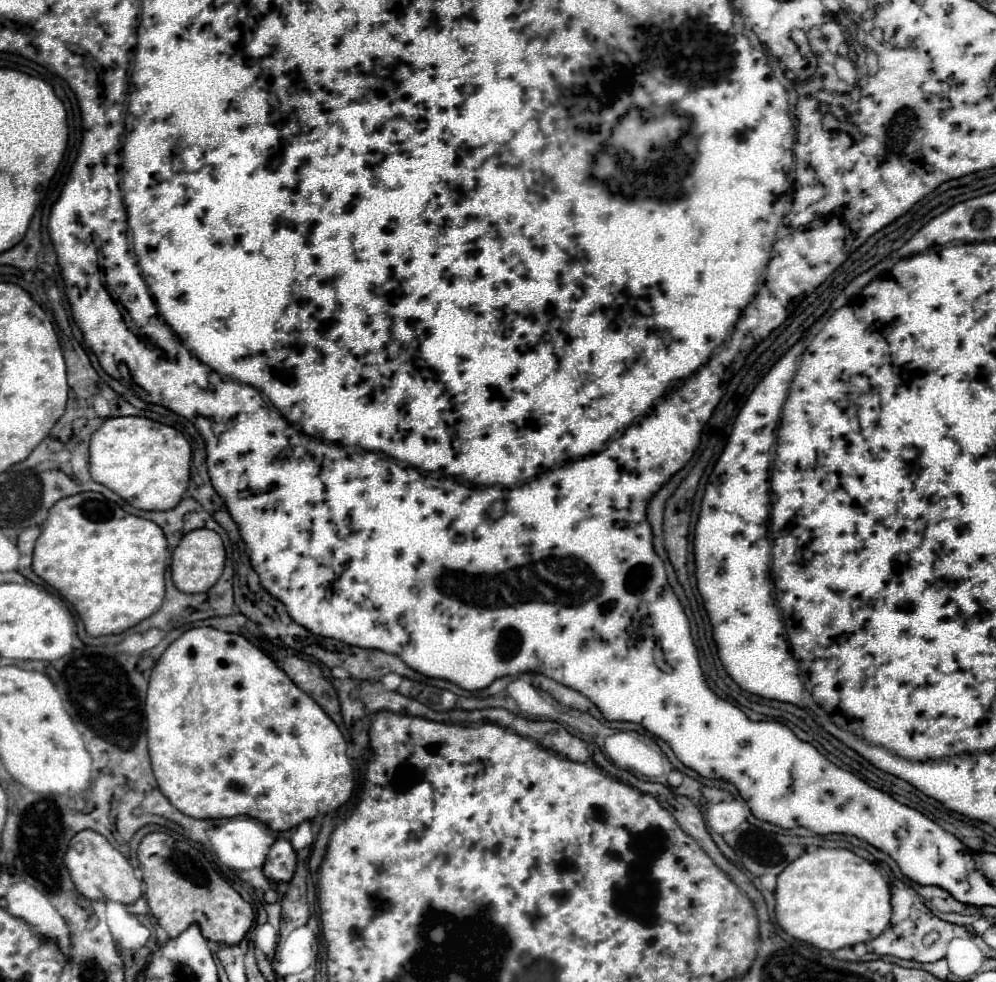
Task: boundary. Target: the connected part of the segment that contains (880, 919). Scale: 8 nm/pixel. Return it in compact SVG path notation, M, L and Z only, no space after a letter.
M817 848L793 860L779 876L775 916L793 938L819 950L841 950L877 938L891 924L891 892L877 868L843 848Z

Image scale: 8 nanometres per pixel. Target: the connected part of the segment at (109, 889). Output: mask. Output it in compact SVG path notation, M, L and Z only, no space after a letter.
M83 830L79 832L67 850L65 856L65 864L69 868L69 874L73 878L75 888L91 900L111 900L111 902L119 902L119 904L135 904L141 896L143 896L143 884L141 880L135 878L133 874L133 866L129 864L129 860L115 850L107 838L103 838L101 834L93 832L93 830Z

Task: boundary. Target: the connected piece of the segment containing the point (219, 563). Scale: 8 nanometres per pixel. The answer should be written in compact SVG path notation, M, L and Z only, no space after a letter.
M199 528L189 534L185 534L179 542L179 546L173 550L171 556L171 580L181 592L207 592L221 576L225 564L225 548L223 540L217 532Z

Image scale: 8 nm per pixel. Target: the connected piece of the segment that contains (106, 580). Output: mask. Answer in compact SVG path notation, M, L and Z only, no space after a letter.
M81 492L51 506L47 522L41 526L41 536L35 542L33 572L73 604L89 636L119 634L159 610L165 596L167 552L167 540L155 522L123 512L99 492Z

